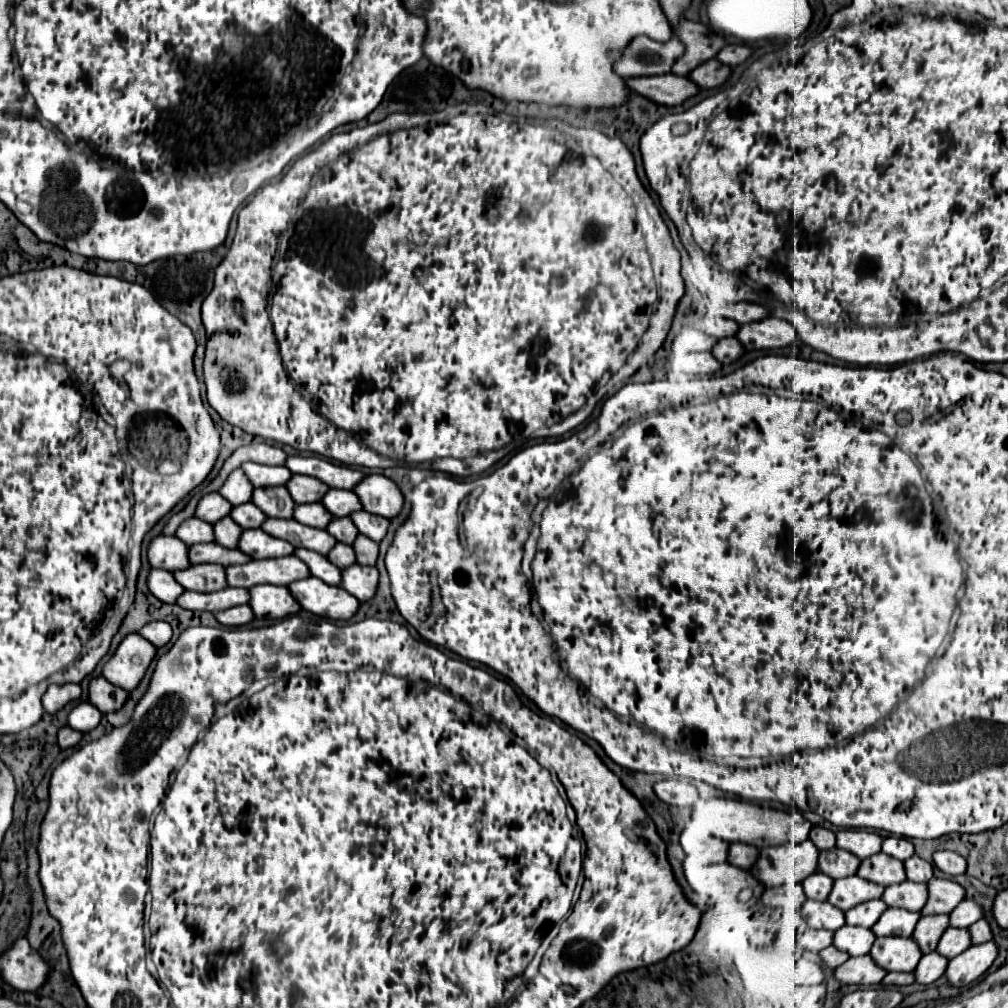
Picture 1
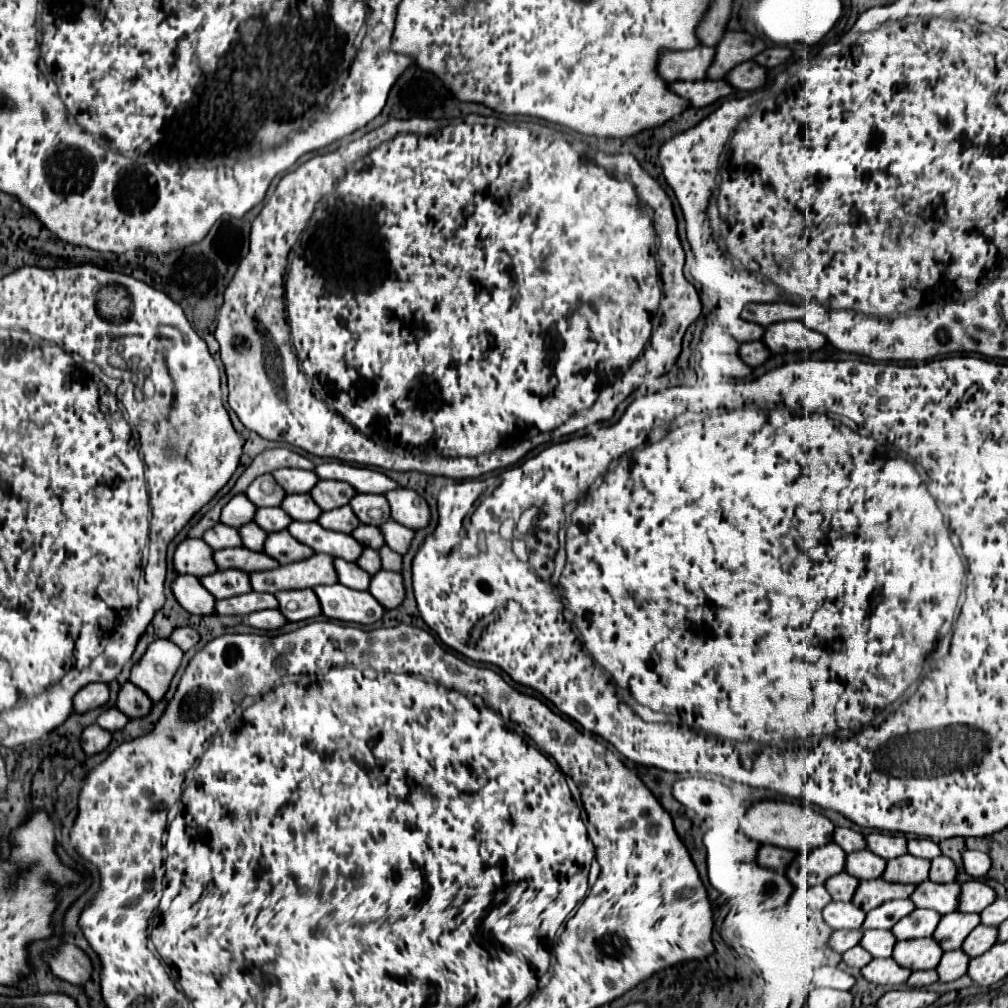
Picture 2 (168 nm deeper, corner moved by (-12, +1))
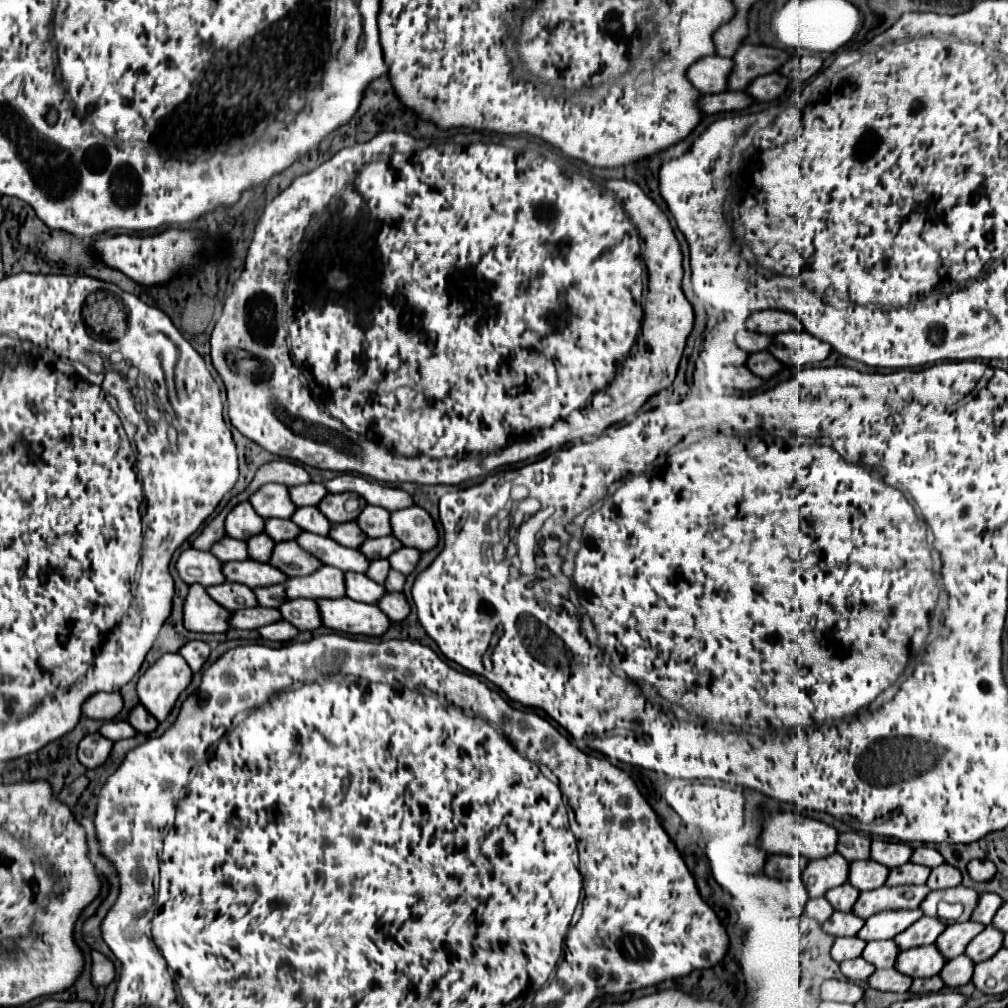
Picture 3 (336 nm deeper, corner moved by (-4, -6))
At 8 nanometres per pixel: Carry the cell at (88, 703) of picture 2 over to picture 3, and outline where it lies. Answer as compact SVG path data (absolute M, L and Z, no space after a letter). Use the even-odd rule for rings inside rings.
M96 693L84 703L84 717L90 719L114 719L124 707L124 699L120 693Z

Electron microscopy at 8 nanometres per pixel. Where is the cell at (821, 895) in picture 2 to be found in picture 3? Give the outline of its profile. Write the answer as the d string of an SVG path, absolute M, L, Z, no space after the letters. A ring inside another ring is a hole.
M820 897L820 899L810 899L808 901L808 907L806 907L806 915L824 923L828 921L828 917L834 913L834 907L828 903L826 897Z

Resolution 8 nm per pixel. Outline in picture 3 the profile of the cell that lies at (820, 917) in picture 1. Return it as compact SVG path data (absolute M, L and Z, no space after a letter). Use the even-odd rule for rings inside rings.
M834 911L832 917L822 925L822 929L834 937L852 937L858 935L858 931L864 927L864 919L856 917L854 913L842 913Z

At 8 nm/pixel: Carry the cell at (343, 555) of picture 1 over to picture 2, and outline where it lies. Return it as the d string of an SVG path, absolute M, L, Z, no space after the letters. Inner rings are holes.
M364 548L362 554L360 554L360 558L356 560L356 564L358 564L362 570L366 570L368 574L376 574L376 572L382 568L378 552L372 550L372 548Z

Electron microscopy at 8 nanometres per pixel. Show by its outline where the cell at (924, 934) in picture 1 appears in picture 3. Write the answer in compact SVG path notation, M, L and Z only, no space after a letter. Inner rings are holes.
M976 921L948 925L948 929L938 937L936 947L940 949L940 953L944 953L944 957L954 959L954 957L962 955L966 945L972 941L972 937L976 937L982 931L984 931L984 925L980 925Z

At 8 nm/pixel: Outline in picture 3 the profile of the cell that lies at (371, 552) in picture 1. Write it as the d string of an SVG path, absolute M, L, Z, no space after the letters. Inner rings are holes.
M390 571L388 573L388 579L386 579L386 583L384 583L384 587L388 589L388 591L396 591L396 593L402 593L402 589L404 589L404 583L406 583L406 577L402 575L402 573L398 573L398 571Z

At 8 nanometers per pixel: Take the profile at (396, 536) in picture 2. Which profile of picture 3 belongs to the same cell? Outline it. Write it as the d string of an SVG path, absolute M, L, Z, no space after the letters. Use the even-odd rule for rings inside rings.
M402 547L400 551L392 553L388 557L388 561L390 561L392 569L396 569L396 571L400 571L404 575L410 575L416 569L418 561L420 561L420 553L416 549L412 549L412 547Z

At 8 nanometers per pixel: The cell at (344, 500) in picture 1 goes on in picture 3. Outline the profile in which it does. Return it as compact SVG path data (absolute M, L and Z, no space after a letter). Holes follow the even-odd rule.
M368 505L360 517L358 517L358 525L362 527L362 531L368 537L386 537L392 535L392 527L390 527L390 513L382 507L372 507Z

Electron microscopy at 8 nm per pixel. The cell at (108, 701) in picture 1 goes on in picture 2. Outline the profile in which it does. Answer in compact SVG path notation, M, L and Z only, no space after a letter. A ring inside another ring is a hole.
M124 682L120 686L118 698L116 698L116 708L120 712L124 712L128 718L146 716L150 712L150 706L152 706L152 700L140 688L136 688L130 682Z

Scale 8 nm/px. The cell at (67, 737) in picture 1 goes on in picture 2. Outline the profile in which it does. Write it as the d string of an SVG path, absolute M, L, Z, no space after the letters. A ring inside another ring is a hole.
M92 724L92 726L86 726L84 732L82 732L82 750L86 752L86 756L92 756L96 752L102 752L112 740L112 734L108 730L102 730L100 726Z

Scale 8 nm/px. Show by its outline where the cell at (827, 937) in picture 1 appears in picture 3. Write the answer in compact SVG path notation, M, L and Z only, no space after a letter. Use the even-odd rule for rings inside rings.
M840 937L832 945L832 959L834 961L846 961L846 959L856 959L862 955L866 947L866 941L860 941L860 937Z

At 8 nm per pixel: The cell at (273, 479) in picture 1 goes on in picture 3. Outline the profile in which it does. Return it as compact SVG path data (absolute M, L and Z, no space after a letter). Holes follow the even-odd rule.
M306 483L306 485L298 485L298 487L290 487L290 497L298 507L304 505L318 505L326 495L328 489L324 489L322 483Z

